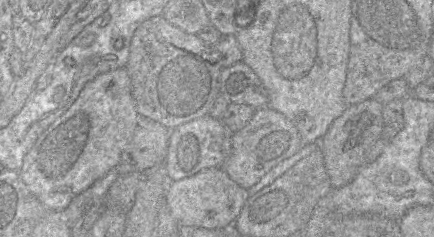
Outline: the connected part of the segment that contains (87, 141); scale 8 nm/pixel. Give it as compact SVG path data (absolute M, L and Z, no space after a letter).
M125 67L117 68L115 70L102 73L97 75L93 80L85 84L81 90L79 96L75 102L65 111L61 116L59 116L39 137L32 149L25 155L23 159L22 167L19 171L19 175L23 182L26 184L28 189L35 195L35 197L49 210L49 211L63 211L71 202L71 200L88 189L93 185L98 179L105 176L111 170L114 170L120 161L120 156L124 148L130 142L132 135L134 133L137 120L138 112L136 110L136 105L134 98L132 96L132 83L131 78Z

